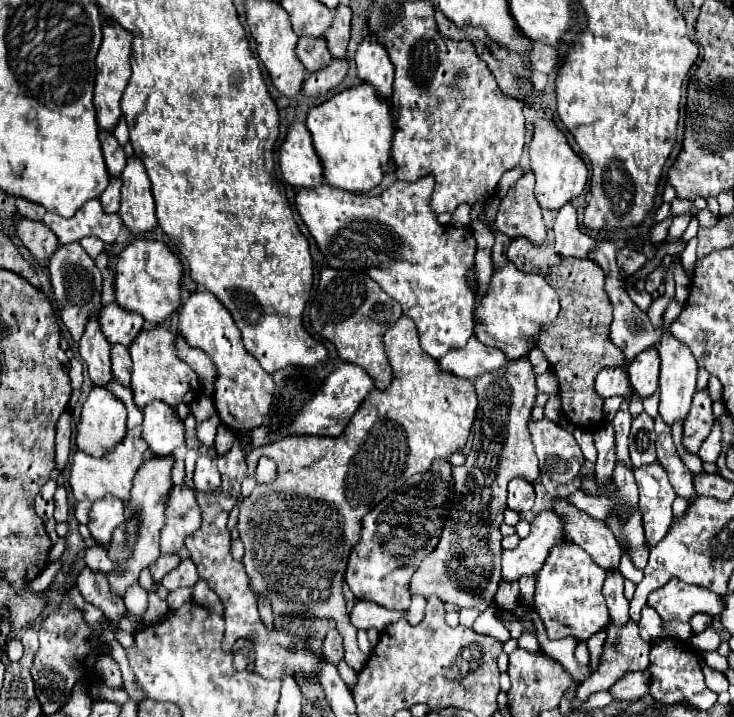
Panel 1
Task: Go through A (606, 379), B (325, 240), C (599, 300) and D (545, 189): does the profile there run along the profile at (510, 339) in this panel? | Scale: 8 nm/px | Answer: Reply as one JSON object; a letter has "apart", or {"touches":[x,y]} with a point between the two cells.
{"A":"apart","B":{"touches":[474,299]},"C":{"touches":[549,286]},"D":"apart"}

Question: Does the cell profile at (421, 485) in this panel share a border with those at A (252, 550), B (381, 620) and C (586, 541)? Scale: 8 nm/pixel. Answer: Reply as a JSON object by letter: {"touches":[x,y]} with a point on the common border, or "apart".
{"A":{"touches":[380,502]},"B":{"touches":[374,602]},"C":"apart"}

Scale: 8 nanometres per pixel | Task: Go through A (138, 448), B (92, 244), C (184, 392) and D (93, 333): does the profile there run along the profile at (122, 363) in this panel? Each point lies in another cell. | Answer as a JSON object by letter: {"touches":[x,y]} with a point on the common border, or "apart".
{"A":"apart","B":"apart","C":{"touches":[131,367]},"D":{"touches":[110,363]}}

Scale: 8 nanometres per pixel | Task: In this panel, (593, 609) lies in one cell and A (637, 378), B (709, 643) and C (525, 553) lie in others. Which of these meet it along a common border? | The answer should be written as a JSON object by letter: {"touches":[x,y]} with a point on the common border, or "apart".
{"A":"apart","B":"apart","C":{"touches":[548,554]}}

